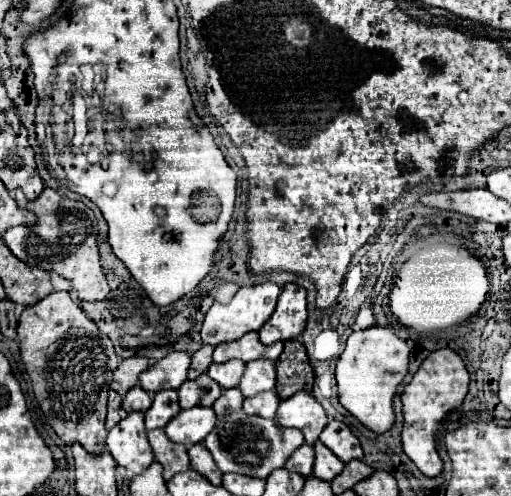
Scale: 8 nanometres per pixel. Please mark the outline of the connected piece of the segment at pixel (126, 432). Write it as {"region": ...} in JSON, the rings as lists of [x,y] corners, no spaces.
{"region":[[[130,412],[124,420],[120,420],[120,424],[108,432],[106,448],[118,466],[132,474],[142,474],[154,462],[154,454],[146,438],[144,414]]]}

